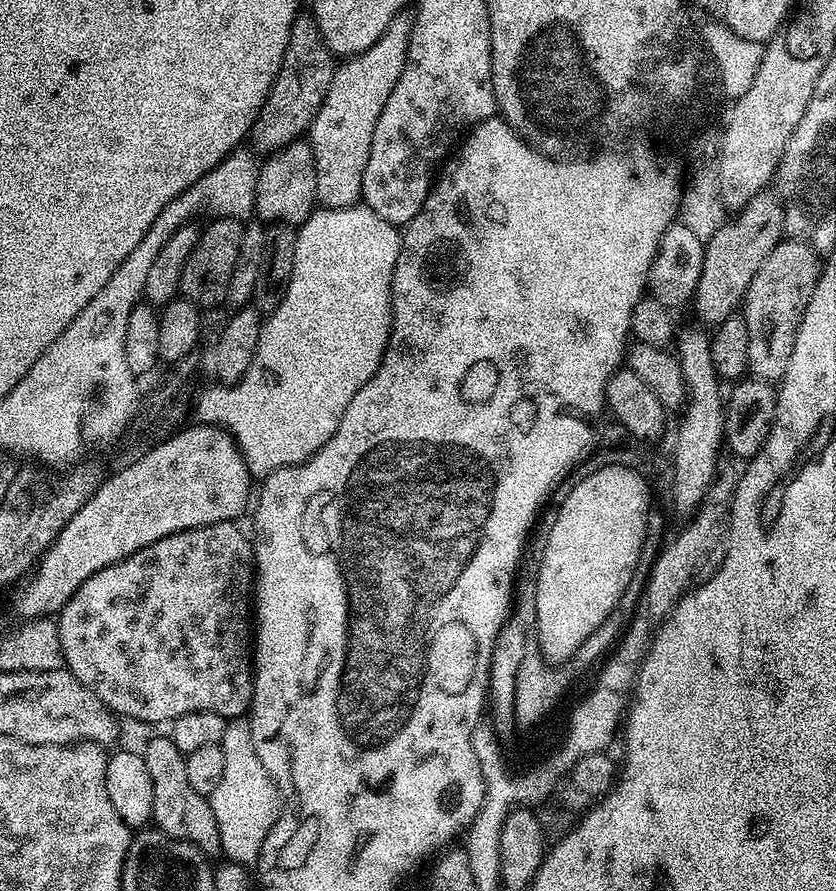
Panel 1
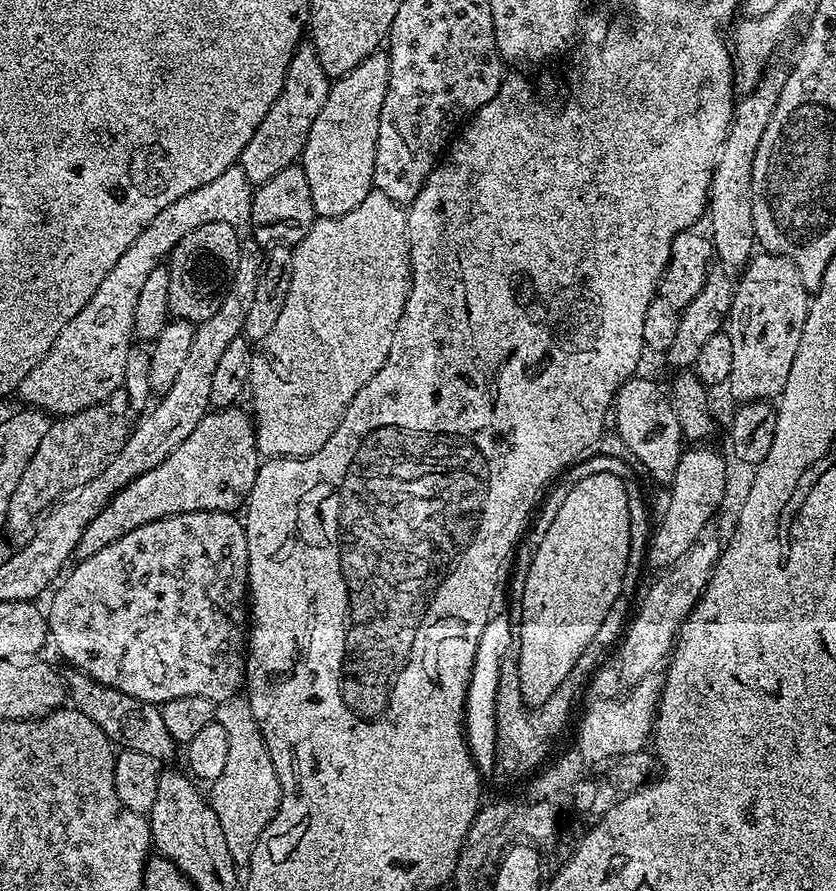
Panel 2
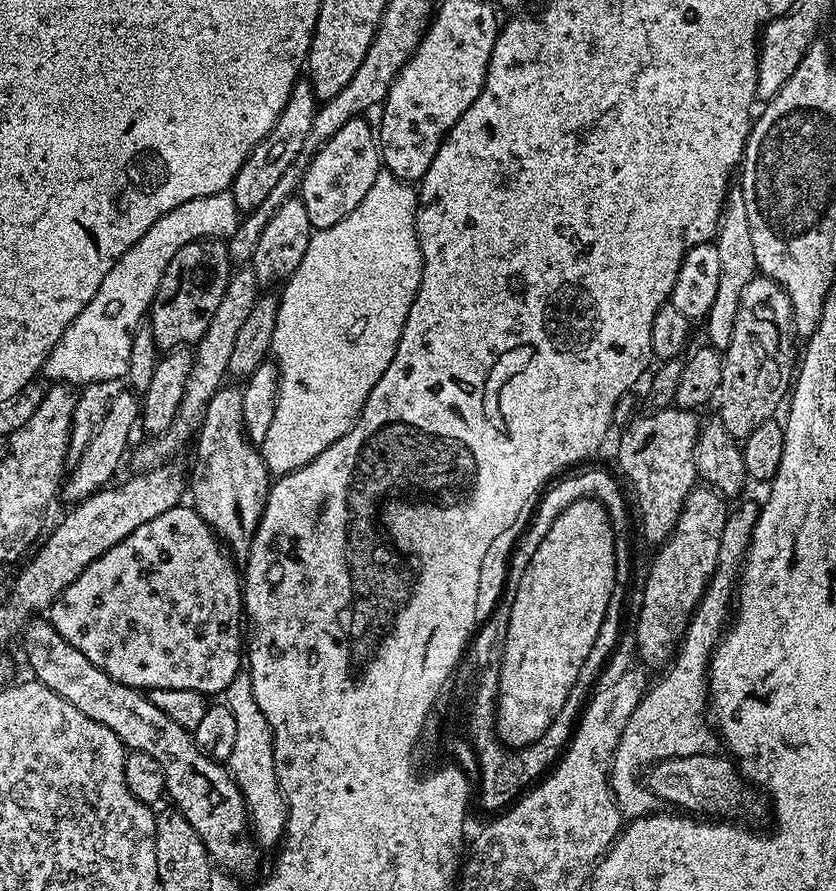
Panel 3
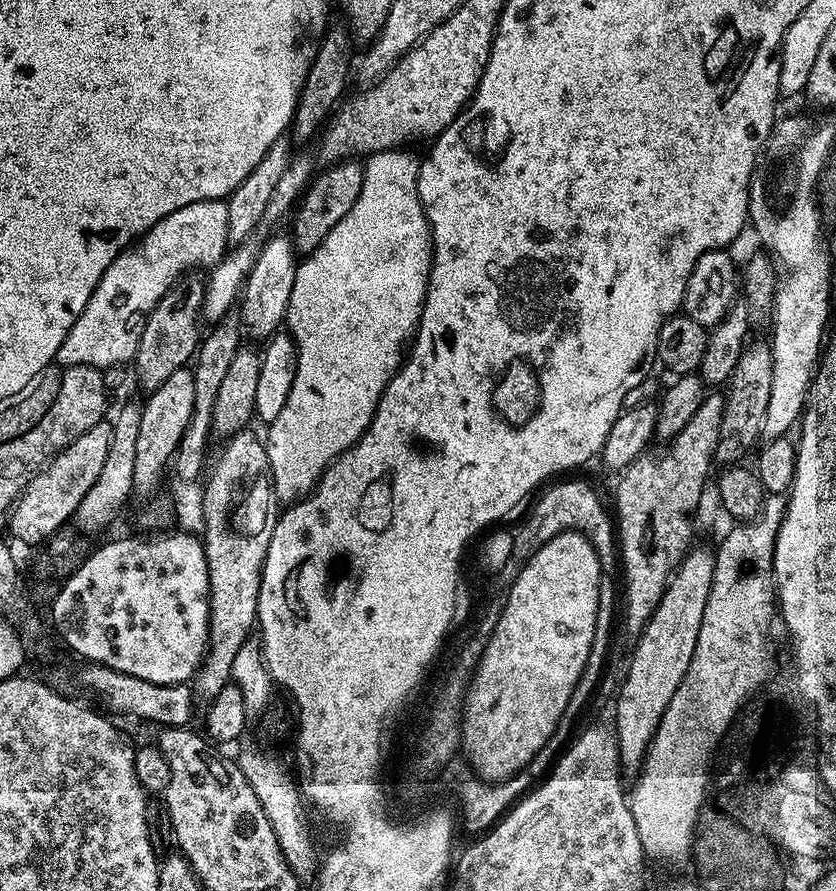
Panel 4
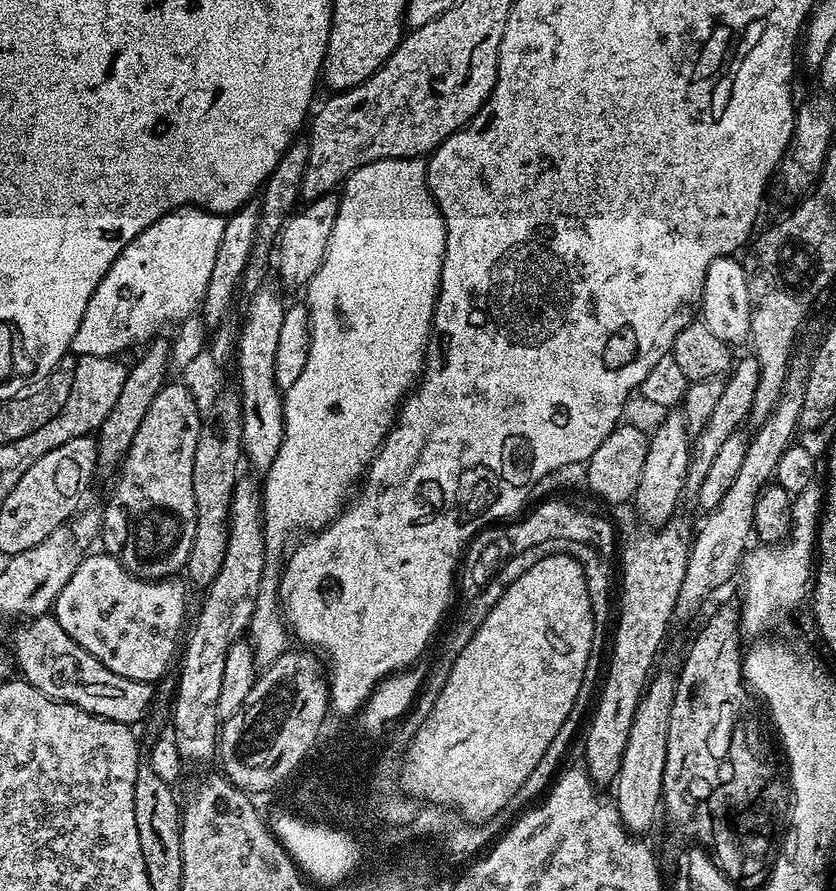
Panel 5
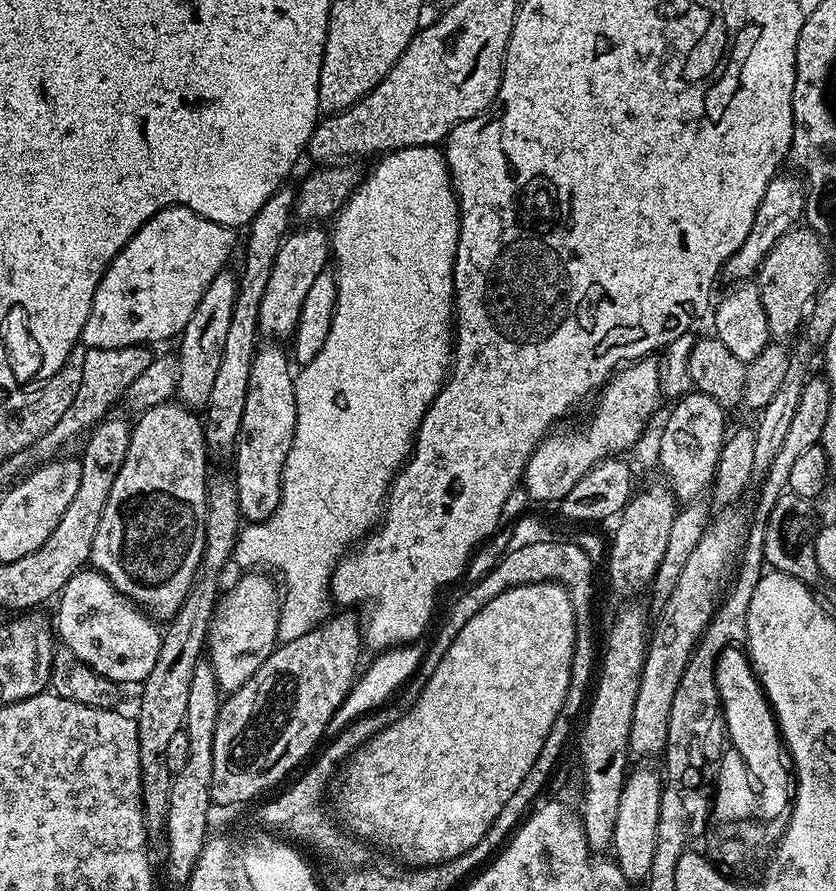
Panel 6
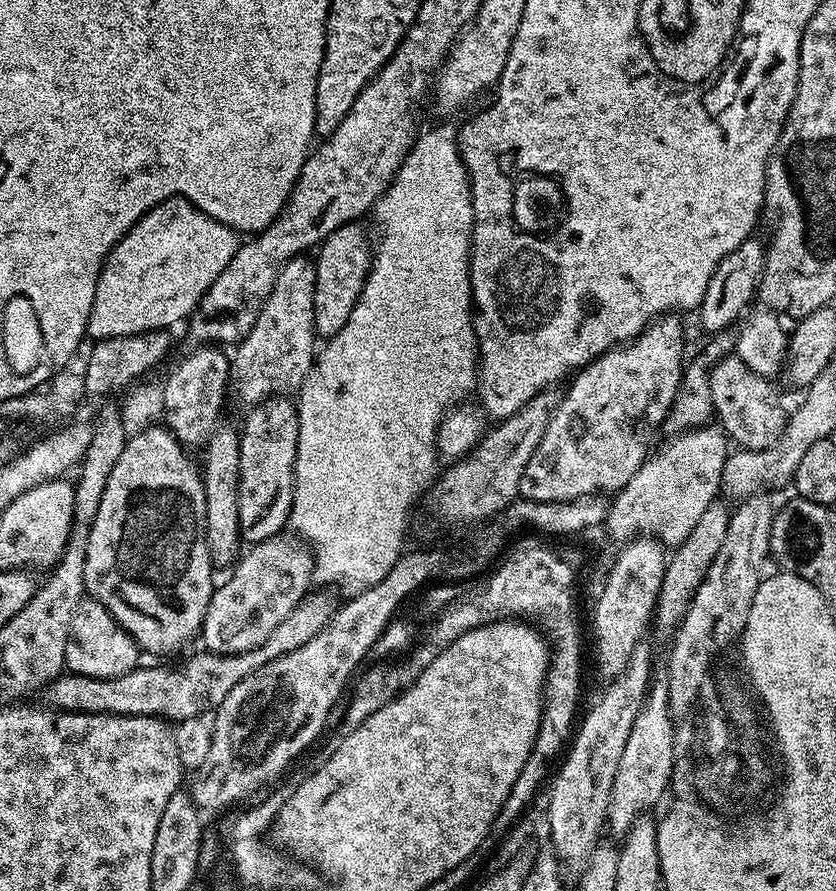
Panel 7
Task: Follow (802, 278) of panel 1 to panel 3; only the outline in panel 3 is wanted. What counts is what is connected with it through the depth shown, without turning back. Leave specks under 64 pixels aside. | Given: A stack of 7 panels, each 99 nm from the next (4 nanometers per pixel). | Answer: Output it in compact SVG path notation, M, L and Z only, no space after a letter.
M757 275L742 292L742 302L738 306L738 318L734 318L734 335L730 337L730 346L723 349L722 382L718 393L720 412L718 418L722 426L738 442L744 441L747 436L754 434L762 422L773 419L776 411L781 411L786 397L794 383L794 369L798 364L798 348L796 352L796 326L792 323L792 307L790 298L778 282L768 276Z

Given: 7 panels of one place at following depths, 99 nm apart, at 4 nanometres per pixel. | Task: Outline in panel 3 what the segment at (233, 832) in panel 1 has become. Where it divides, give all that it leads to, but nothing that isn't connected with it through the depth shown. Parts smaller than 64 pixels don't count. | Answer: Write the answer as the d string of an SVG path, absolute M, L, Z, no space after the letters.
M242 670L236 675L234 682L230 682L228 689L222 693L222 700L227 704L230 714L234 714L236 723L234 750L226 761L226 767L240 787L240 793L248 807L251 835L257 845L279 845L288 826L288 801L284 799L274 766L272 727L270 722L266 722L266 714L258 710L252 677L247 671Z

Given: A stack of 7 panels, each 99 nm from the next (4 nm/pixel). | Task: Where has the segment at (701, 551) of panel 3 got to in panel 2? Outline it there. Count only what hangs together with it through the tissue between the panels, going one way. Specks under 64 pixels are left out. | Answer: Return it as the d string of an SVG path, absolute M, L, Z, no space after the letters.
M692 446L680 455L678 470L670 485L672 493L668 496L668 509L664 512L664 521L655 525L648 542L647 567L667 570L678 563L694 545L705 535L712 515L720 508L724 500L724 491L728 488L728 464L712 448Z

